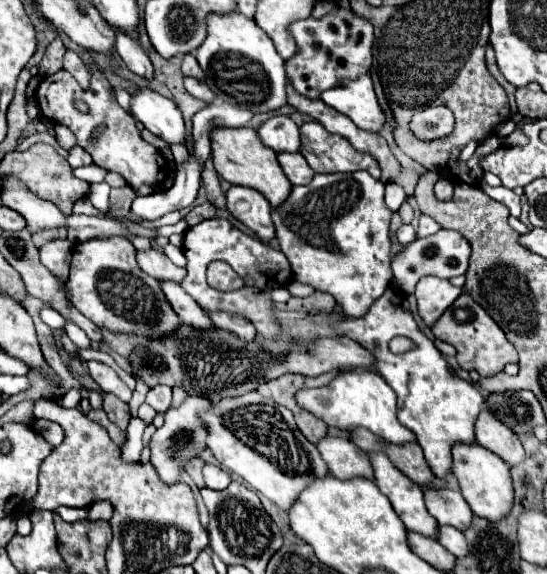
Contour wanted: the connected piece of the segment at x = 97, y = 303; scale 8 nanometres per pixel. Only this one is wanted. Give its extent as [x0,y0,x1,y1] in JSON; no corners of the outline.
[68,238,182,338]

